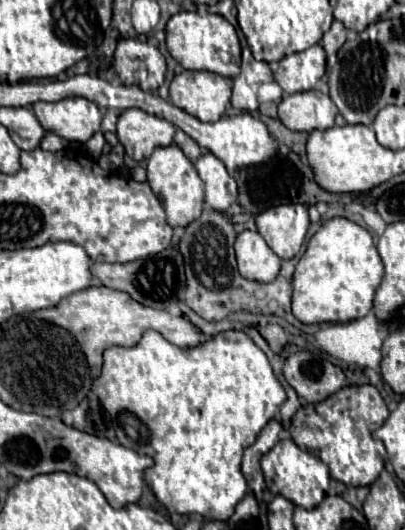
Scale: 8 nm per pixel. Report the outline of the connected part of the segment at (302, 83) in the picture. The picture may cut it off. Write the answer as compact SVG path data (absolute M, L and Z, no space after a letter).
M313 44L311 48L285 56L279 60L279 68L275 72L275 82L287 92L305 92L315 88L317 80L326 72L326 53L321 44Z

